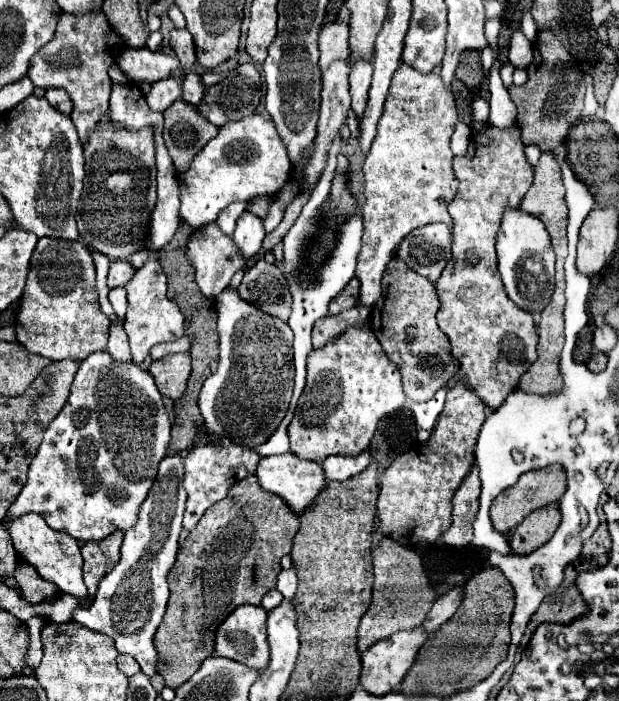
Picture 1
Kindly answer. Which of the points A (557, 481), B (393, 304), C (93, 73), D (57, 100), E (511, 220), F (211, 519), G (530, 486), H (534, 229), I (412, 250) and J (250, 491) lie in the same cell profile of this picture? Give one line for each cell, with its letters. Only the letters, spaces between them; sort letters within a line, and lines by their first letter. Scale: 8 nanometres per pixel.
A G
B
C
D
E H
F J
I

